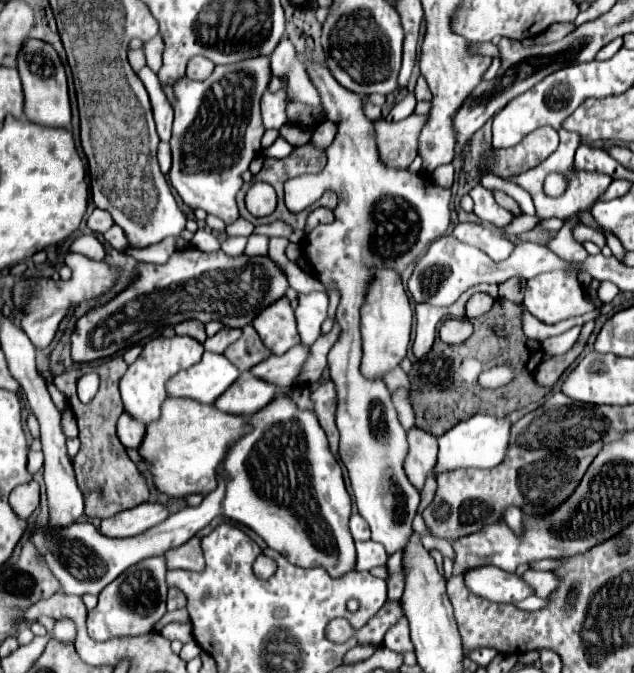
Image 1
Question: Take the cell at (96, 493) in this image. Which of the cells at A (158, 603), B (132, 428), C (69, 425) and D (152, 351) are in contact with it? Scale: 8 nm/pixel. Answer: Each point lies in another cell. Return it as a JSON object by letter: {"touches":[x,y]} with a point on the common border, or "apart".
{"A":"apart","B":{"touches":[116,431]},"C":{"touches":[75,421]},"D":{"touches":[119,380]}}

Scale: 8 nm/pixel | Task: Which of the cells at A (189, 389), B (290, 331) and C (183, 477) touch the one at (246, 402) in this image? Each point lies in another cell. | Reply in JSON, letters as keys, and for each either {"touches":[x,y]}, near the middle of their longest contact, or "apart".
{"A":{"touches":[227,388]},"B":"apart","C":{"touches":[228,412]}}

